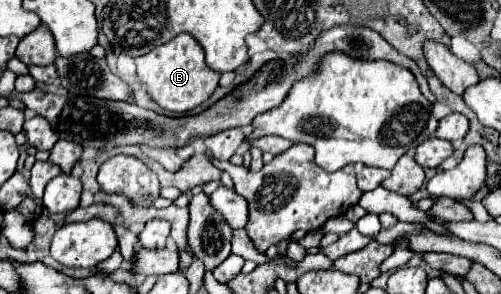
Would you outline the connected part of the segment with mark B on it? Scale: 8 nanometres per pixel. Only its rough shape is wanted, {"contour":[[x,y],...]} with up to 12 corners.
{"contour":[[190,34],[138,56],[138,78],[162,108],[194,110],[220,74]]}

